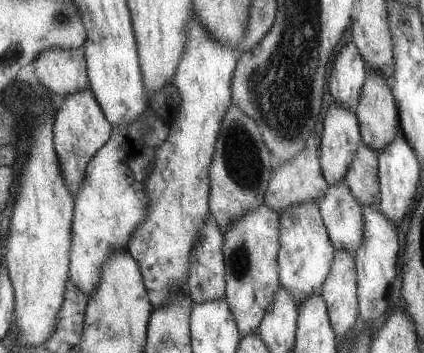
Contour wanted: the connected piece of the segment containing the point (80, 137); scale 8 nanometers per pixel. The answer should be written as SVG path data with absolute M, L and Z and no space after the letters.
M88 87L65 96L62 106L57 108L56 121L53 124L54 148L60 162L62 178L74 198L80 192L80 184L84 184L88 162L110 140L112 127L113 125L106 120L98 101L94 98L94 93Z

